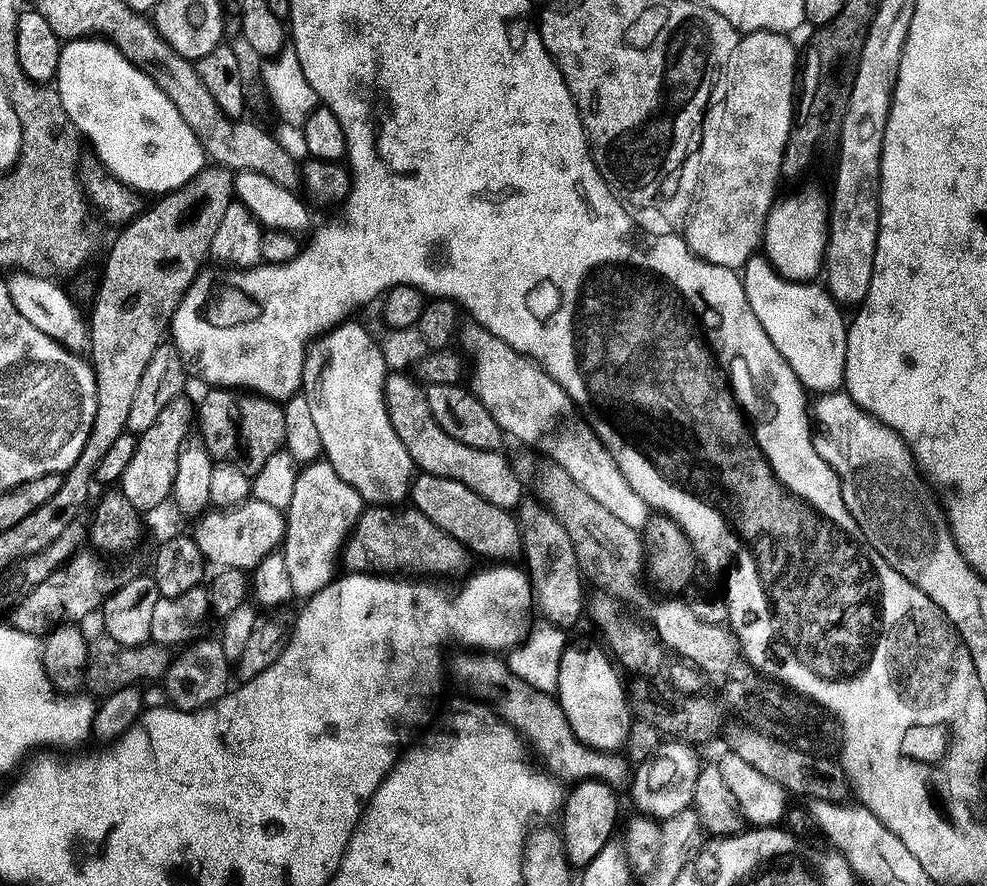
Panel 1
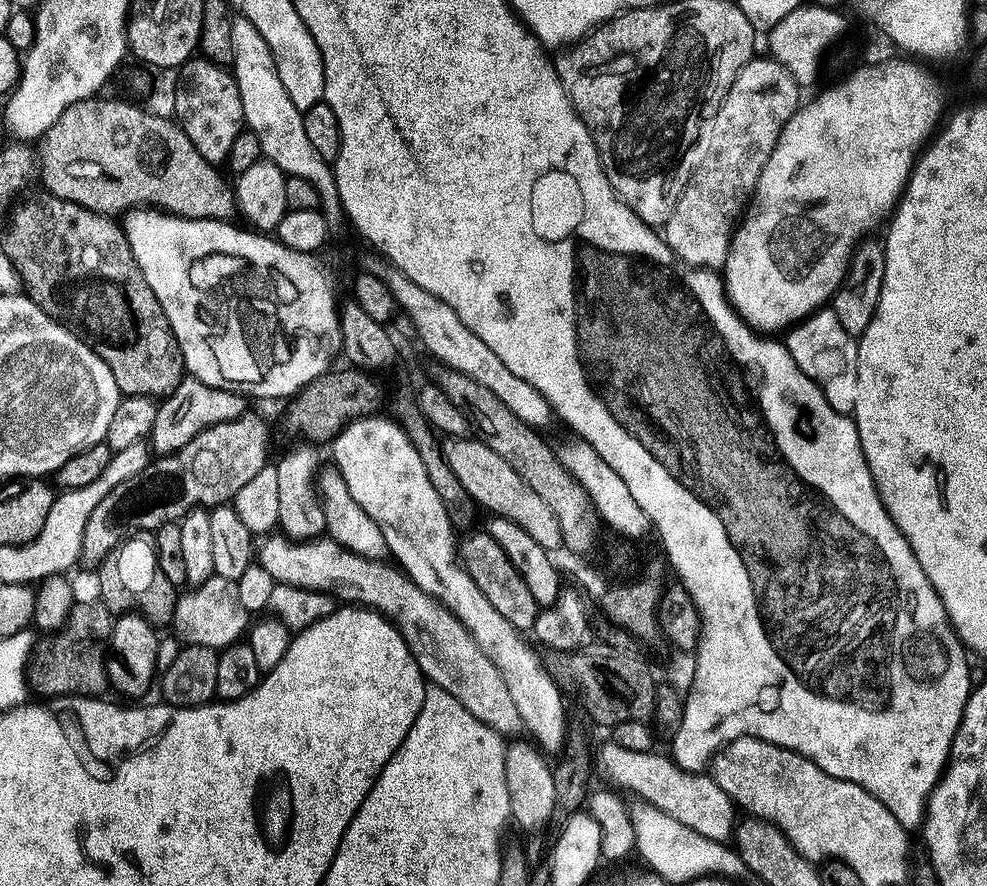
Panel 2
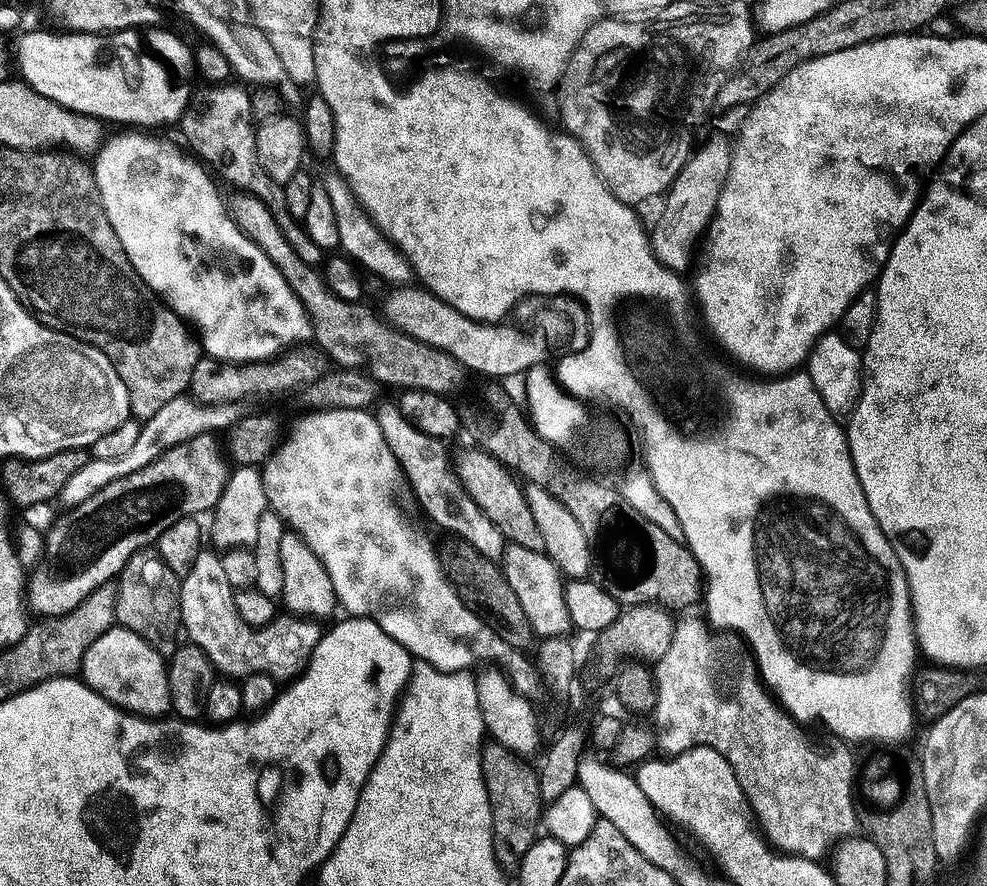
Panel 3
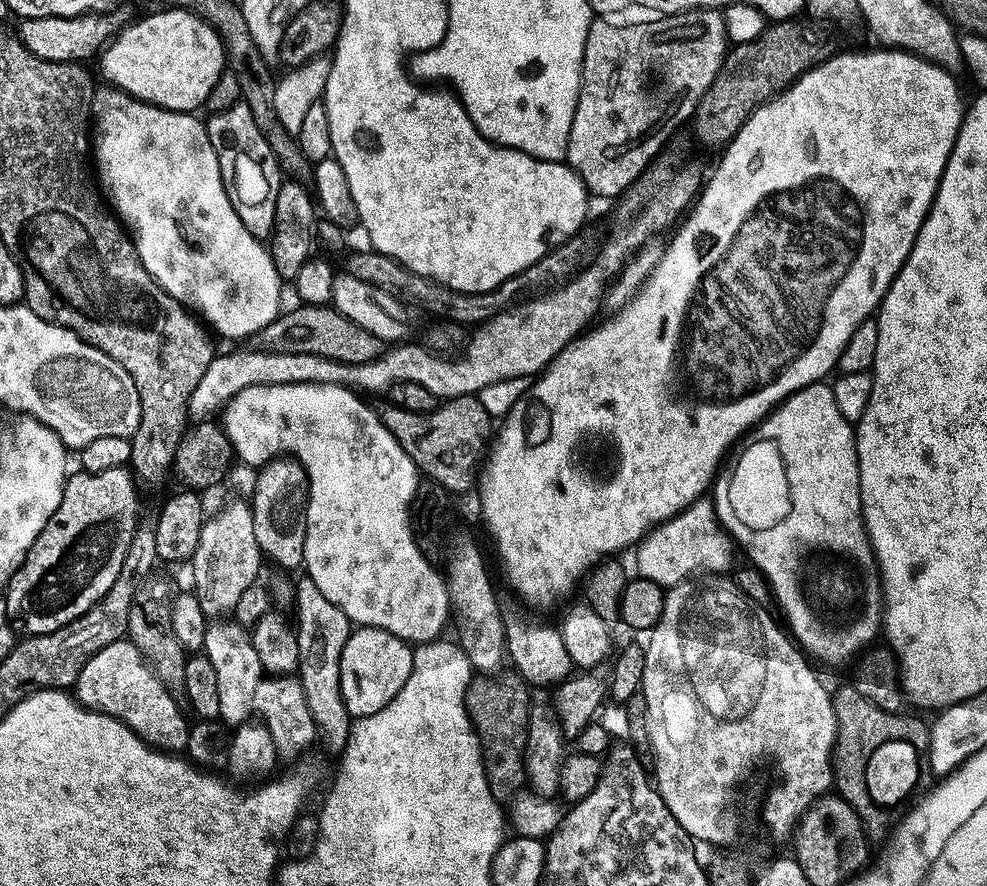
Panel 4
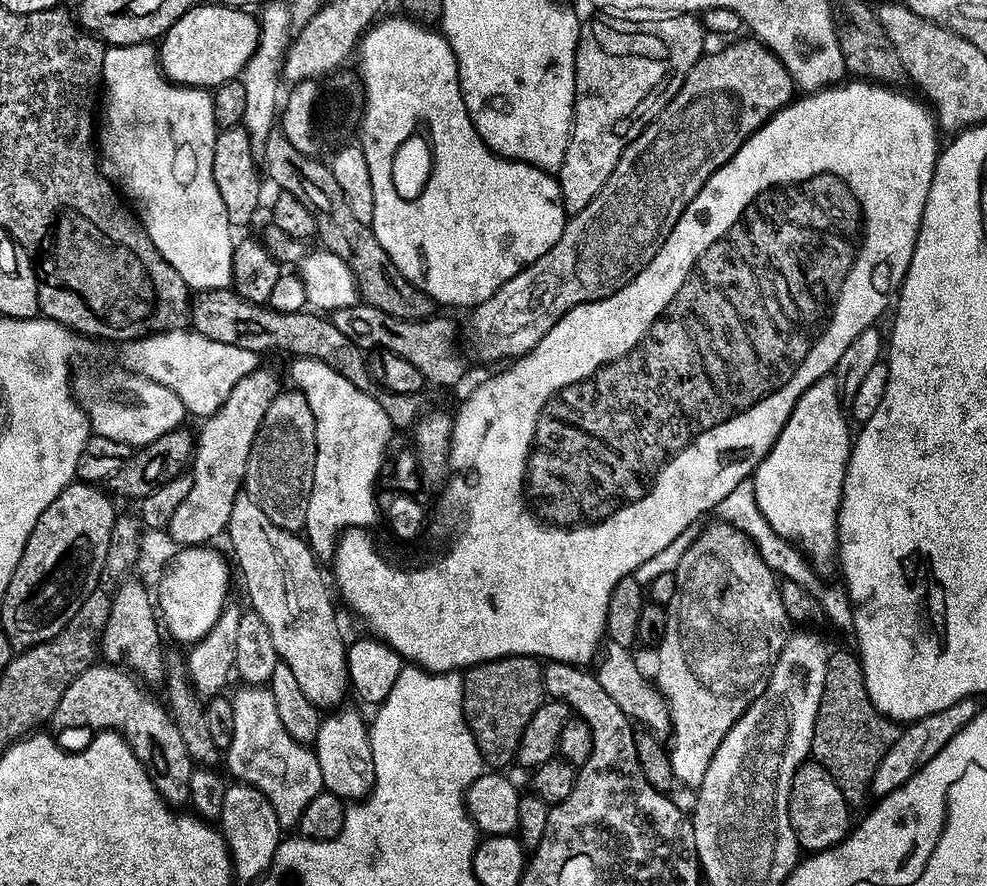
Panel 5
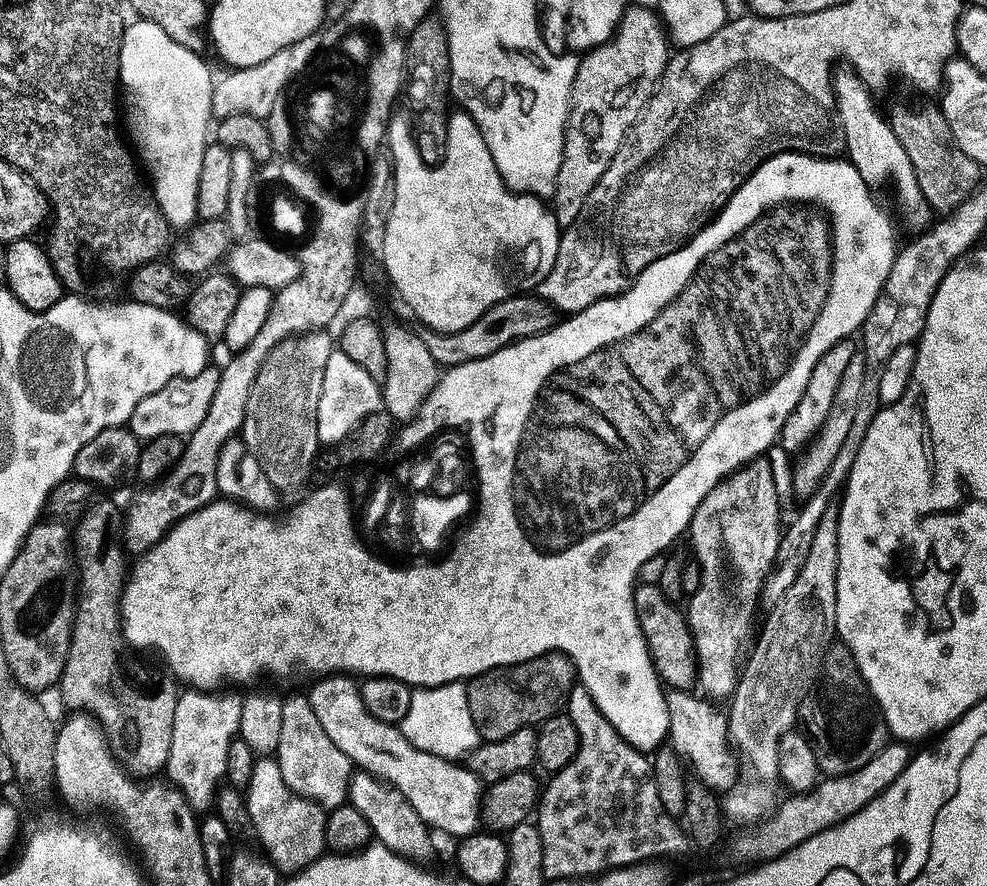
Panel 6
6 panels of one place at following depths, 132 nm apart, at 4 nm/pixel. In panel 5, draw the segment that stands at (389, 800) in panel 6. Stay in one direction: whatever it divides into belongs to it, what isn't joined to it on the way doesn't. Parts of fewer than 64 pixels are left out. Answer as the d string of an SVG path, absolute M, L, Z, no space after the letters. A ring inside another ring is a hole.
M339 709L327 715L321 721L314 751L322 769L325 791L336 795L344 802L359 802L369 798L373 789L376 788L377 772L374 770L374 756L369 725L366 720L364 722L363 718L356 711L346 709Z

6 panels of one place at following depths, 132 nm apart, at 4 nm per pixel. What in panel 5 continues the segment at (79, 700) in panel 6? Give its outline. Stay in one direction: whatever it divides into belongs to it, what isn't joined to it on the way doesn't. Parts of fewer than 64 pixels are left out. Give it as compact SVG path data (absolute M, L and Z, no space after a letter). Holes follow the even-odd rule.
M129 578L120 585L110 610L110 622L102 637L102 656L109 665L119 666L132 673L145 685L163 685L168 678L166 647L160 638L162 624L150 589L139 578Z

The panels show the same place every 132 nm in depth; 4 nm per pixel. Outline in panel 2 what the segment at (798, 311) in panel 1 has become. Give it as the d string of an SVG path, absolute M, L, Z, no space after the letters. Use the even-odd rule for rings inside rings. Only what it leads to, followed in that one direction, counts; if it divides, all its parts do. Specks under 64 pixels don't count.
M821 310L800 321L787 333L786 343L798 370L806 374L822 390L826 402L838 414L852 416L858 402L858 350L857 337L846 334L842 322L830 310ZM789 335L789 336L788 336ZM788 336L788 337L787 337Z

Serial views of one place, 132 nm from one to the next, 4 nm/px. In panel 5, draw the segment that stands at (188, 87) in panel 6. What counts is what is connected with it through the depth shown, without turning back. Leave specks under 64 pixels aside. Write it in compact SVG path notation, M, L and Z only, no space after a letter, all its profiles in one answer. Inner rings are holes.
M151 43L129 48L109 47L104 54L102 88L106 96L108 92L108 105L105 108L103 105L102 127L98 132L98 155L104 175L117 186L125 184L127 195L144 204L142 216L158 254L178 270L189 290L201 294L231 289L236 244L232 240L234 229L226 214L226 202L222 202L218 182L214 182L214 146L218 129L213 93L203 88L173 84L164 75L157 49Z

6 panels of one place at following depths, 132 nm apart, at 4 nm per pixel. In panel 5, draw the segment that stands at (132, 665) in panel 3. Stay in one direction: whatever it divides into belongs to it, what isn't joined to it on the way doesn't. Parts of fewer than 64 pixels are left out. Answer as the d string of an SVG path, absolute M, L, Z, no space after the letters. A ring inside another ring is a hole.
M93 666L86 670L62 694L51 727L64 732L67 728L96 728L97 733L117 732L134 750L138 762L151 776L160 797L169 805L187 805L190 801L190 778L194 765L186 741L174 722L171 711L151 696L149 689L131 672L119 666Z

